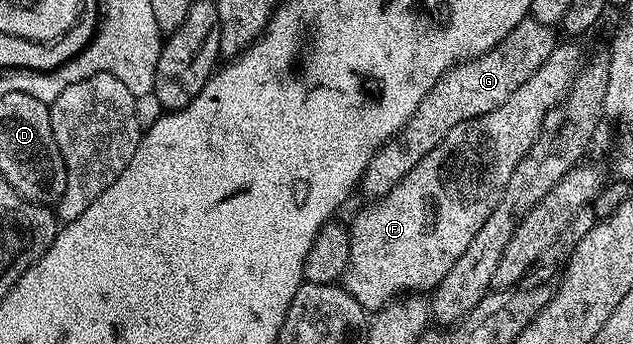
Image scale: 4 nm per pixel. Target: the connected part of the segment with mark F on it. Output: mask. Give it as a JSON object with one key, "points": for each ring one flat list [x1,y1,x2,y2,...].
{"points":[[556,44,553,55,549,55,546,63,541,67,537,67,537,71,533,71,533,75,529,75,529,79,525,79,525,83,521,83,521,87,517,87,517,91,513,91,513,95,509,95,509,99,505,103,501,103,501,107,497,107,485,115,465,119,465,123,457,123,457,127,453,127,453,131,445,134,441,139,441,143,437,143,437,147,433,147,433,151,429,151,429,155,425,155,425,159,421,159,421,163,417,163,417,167,413,167,413,171,409,171,409,175,402,177,383,197,378,198,374,203,368,204,371,205,368,209,361,210,352,221,349,221,351,231,349,263,347,264,347,270,342,275,341,287,346,293,353,295,353,299,357,299,357,303,361,303,363,309,378,311,384,305,394,301,397,295,407,295,412,291,434,290,435,286,449,271,449,267,453,267,453,263,457,263,457,259,461,259,461,254,469,247,469,243,473,243,473,235,477,235,477,231,481,231,485,219,489,219,493,207,497,207,497,203,505,191,505,183,509,183,509,175,513,175,513,167,517,167,519,160,533,147,533,143,543,126,543,121,547,118,547,112,562,101,568,89,571,88,571,84,575,82,575,76,579,74,579,70,585,64,585,56,583,57,582,51,575,46,578,44,567,44,571,45]]}

